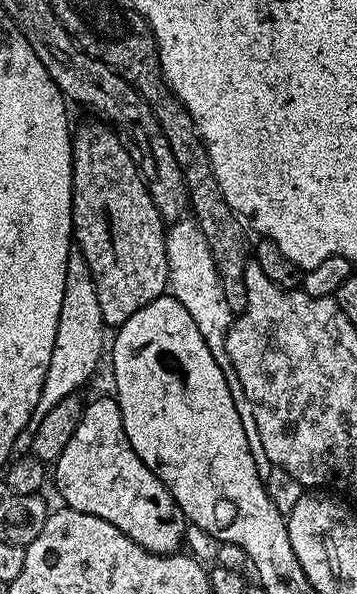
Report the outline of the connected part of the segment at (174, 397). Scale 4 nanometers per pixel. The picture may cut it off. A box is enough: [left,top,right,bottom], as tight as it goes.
[110,293,292,567]

